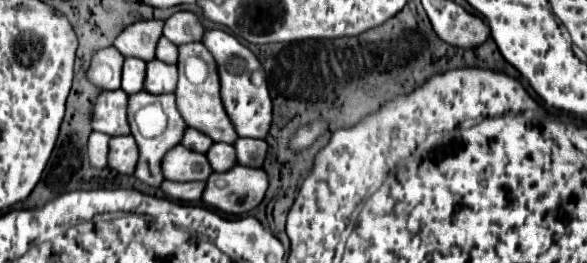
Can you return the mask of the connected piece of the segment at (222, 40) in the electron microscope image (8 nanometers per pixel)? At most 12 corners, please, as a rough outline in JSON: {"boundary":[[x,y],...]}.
{"boundary":[[224,30],[202,44],[216,60],[238,136],[266,138],[272,100],[258,58]]}

